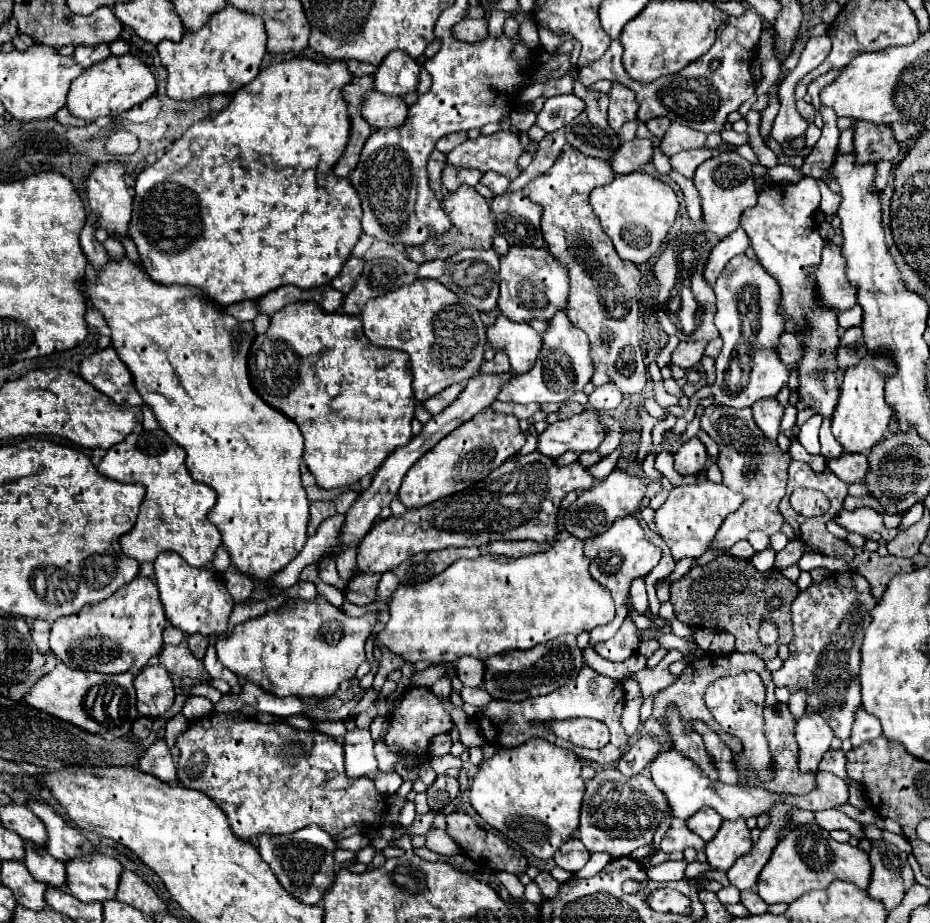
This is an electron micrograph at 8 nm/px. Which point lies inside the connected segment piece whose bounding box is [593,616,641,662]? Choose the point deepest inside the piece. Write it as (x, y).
(624, 644)

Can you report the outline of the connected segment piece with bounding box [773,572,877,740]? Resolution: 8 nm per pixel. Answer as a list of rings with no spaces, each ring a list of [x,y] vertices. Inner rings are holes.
[[[857,572],[831,574],[831,576],[827,576],[823,582],[819,582],[819,584],[811,584],[809,590],[799,592],[797,598],[793,600],[791,616],[793,616],[793,632],[795,632],[795,636],[793,636],[793,642],[789,644],[789,658],[785,660],[785,664],[783,664],[781,670],[773,672],[773,682],[775,682],[775,686],[787,686],[791,692],[795,692],[795,690],[799,690],[799,688],[807,690],[807,710],[811,710],[811,712],[813,712],[813,710],[815,710],[815,712],[821,712],[821,714],[825,716],[825,720],[829,722],[829,726],[833,728],[835,736],[841,738],[841,740],[849,738],[849,734],[851,734],[851,724],[853,724],[853,714],[855,714],[857,706],[861,704],[861,690],[859,690],[859,684],[855,684],[855,680],[857,680],[857,670],[859,670],[859,666],[861,666],[859,662],[861,662],[861,642],[863,642],[863,632],[865,632],[865,628],[867,628],[869,622],[871,622],[869,610],[871,610],[875,604],[877,604],[877,600],[871,596],[869,582],[865,582],[865,578],[863,578],[861,574],[857,574]]]

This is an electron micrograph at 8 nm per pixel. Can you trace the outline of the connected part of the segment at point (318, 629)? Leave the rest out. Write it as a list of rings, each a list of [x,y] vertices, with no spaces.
[[[323,598],[315,602],[289,600],[278,610],[271,610],[265,616],[247,620],[233,628],[233,634],[227,640],[215,644],[219,662],[229,668],[239,678],[259,684],[273,696],[297,696],[297,698],[327,698],[339,690],[339,684],[353,680],[359,664],[365,660],[365,640],[377,624],[377,614],[367,614],[361,618],[351,618],[339,608],[329,604]]]

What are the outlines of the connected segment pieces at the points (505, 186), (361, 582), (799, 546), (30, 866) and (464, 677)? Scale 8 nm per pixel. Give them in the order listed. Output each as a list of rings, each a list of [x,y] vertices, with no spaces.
[[[485,172],[483,178],[481,178],[481,182],[483,182],[493,194],[497,194],[497,196],[503,196],[503,194],[509,192],[509,180],[507,180],[505,176],[501,176],[501,174]]]
[[[357,574],[351,582],[349,582],[349,594],[347,598],[353,602],[353,604],[359,604],[361,600],[365,600],[365,604],[371,604],[371,602],[379,602],[379,596],[377,596],[377,586],[379,586],[379,574]]]
[[[793,540],[781,552],[777,552],[777,556],[775,556],[775,568],[783,570],[783,568],[789,568],[789,566],[797,564],[797,560],[803,556],[803,552],[820,553],[818,550],[805,546],[801,540]]]
[[[25,842],[25,866],[31,872],[31,876],[47,886],[61,888],[65,886],[65,864],[57,862],[45,848],[33,846],[31,842]]]
[[[463,656],[455,662],[455,666],[457,666],[457,678],[463,682],[463,686],[483,686],[485,664],[481,660]]]

